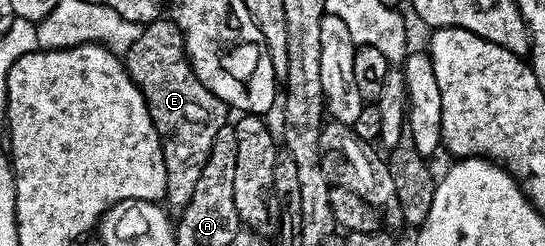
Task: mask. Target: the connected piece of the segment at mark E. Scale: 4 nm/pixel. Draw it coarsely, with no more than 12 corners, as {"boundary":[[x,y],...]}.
{"boundary":[[173,19],[124,53],[162,143],[166,200],[192,198],[227,106]]}

